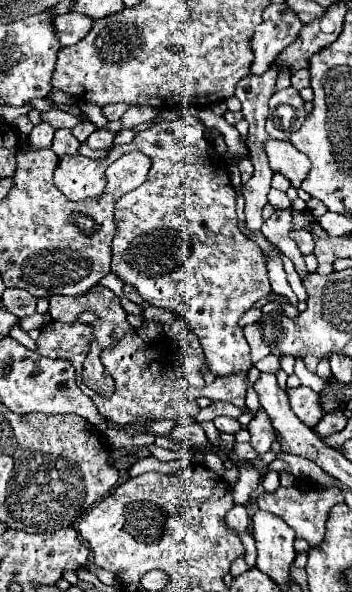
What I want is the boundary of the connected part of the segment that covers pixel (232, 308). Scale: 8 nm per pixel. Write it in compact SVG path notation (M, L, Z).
M180 117L176 121L160 121L146 131L140 131L132 143L114 145L106 159L88 157L62 157L56 171L54 183L70 201L96 199L106 189L106 169L110 163L118 161L122 153L142 151L152 159L148 179L134 191L122 195L116 201L114 221L116 235L112 239L112 273L126 285L132 285L138 295L154 307L162 307L182 315L190 329L200 339L206 355L206 365L216 377L228 377L244 373L252 367L250 347L238 327L240 317L258 301L268 297L272 291L268 281L268 271L264 265L264 255L260 247L250 241L238 229L236 217L236 193L230 185L228 163L220 157L214 145L204 137L206 125L198 117Z

